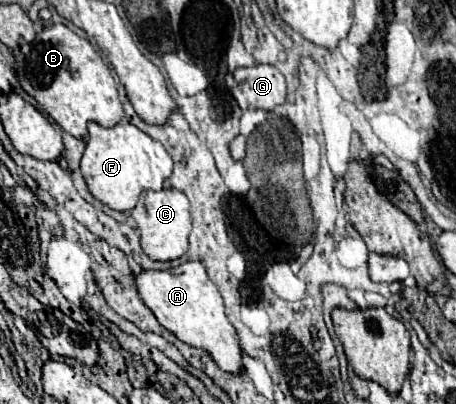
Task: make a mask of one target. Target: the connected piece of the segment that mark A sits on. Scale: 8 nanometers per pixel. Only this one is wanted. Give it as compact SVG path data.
M187 260L169 270L141 270L139 274L133 274L133 282L141 300L151 308L163 328L171 330L185 344L209 352L221 370L229 370L235 374L243 368L243 348L239 344L235 328L225 316L223 298L217 286L209 280L201 262Z

